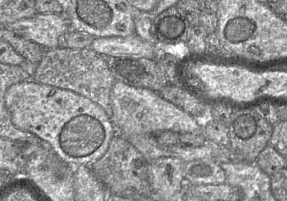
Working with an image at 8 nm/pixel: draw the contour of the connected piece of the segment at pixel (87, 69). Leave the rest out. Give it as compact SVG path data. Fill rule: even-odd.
M56 47L44 50L44 55L38 63L32 80L40 84L70 90L90 99L98 104L111 120L110 91L115 83L115 78L110 72L104 57L90 48Z

